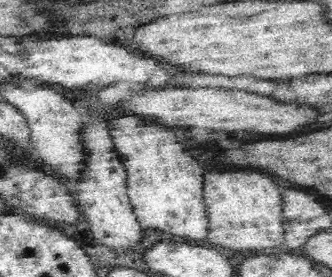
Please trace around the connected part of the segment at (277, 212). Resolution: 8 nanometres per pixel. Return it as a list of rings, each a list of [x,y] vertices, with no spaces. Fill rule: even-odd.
[[[208,170],[205,198],[210,220],[210,233],[205,239],[208,247],[262,253],[266,249],[280,249],[286,243],[284,192],[265,174]]]

